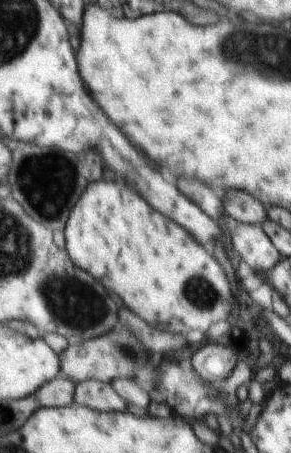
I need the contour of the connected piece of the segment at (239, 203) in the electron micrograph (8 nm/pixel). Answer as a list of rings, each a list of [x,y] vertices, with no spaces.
[[[240,191],[226,193],[222,205],[224,205],[226,215],[237,222],[260,225],[266,219],[264,207],[256,203],[250,195],[240,193]]]

